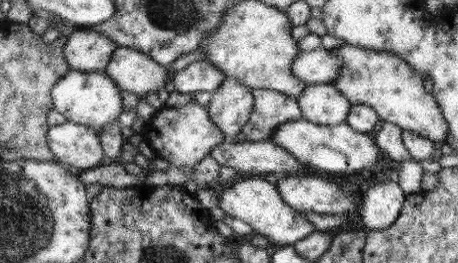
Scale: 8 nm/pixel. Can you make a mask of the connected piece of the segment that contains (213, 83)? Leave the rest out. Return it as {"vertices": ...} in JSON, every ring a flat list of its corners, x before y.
{"vertices":[[205,59,192,62,177,71,173,78,175,90,183,95,192,95,195,92,215,92,225,80,225,73]]}

